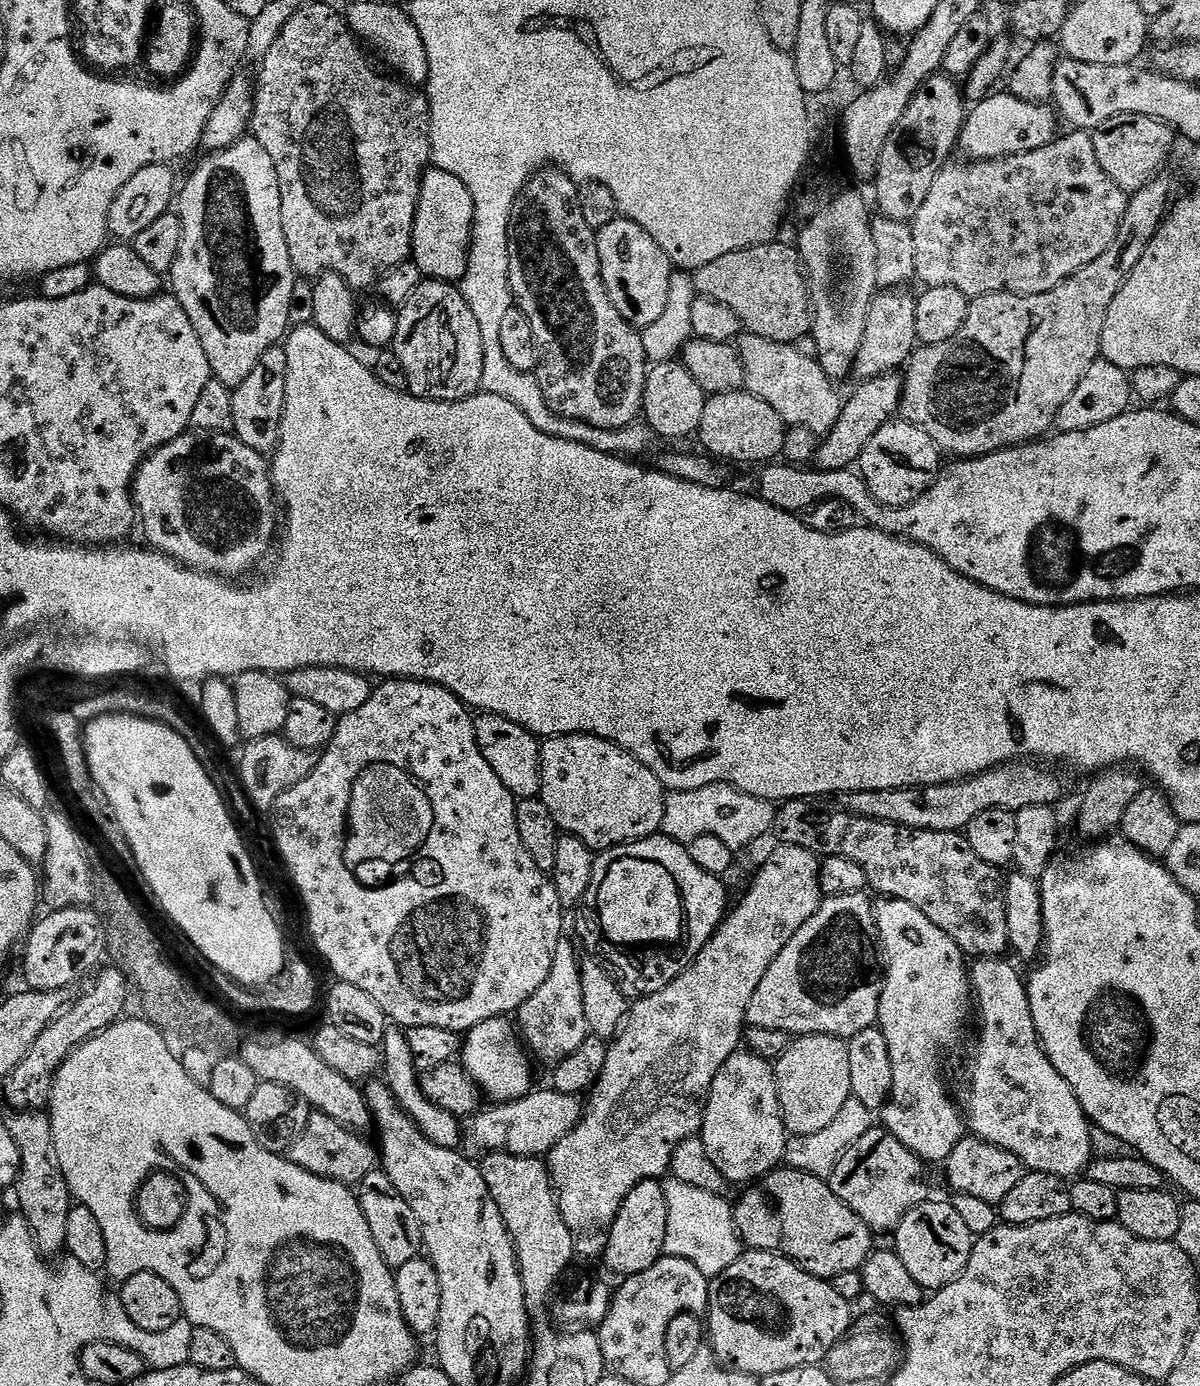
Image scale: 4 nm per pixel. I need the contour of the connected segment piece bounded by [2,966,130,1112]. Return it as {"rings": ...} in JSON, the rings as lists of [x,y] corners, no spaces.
{"rings":[[[101,967],[87,981],[88,989],[77,1000],[75,997],[64,1011],[56,1015],[54,1022],[50,1022],[50,1026],[34,1038],[34,1046],[30,1046],[26,1058],[22,1058],[22,1062],[18,1062],[18,1066],[14,1066],[14,1070],[2,1081],[4,1100],[9,1109],[18,1112],[47,1109],[52,1099],[52,1080],[60,1069],[60,1063],[72,1053],[72,1049],[81,1048],[92,1036],[99,1036],[111,1024],[120,1023],[125,1015],[124,1007],[128,1004],[130,985],[121,968],[107,967]]]}

